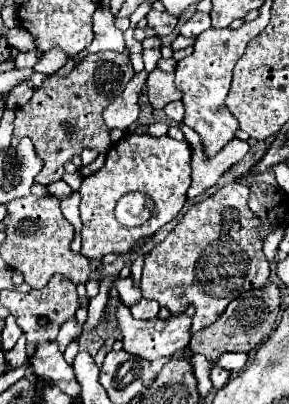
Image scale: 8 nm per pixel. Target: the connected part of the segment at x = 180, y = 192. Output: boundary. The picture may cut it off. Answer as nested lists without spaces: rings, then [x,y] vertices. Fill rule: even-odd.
[[[124,134],[116,144],[110,146],[108,154],[106,154],[106,162],[104,166],[86,176],[82,186],[80,186],[80,216],[82,216],[82,256],[86,258],[102,258],[104,254],[128,254],[132,250],[132,246],[136,246],[140,240],[156,234],[164,224],[168,224],[170,220],[174,220],[178,216],[178,212],[182,210],[184,202],[186,202],[186,190],[190,186],[190,146],[186,142],[178,142],[172,140],[168,136],[160,136],[160,138],[152,138],[148,134]],[[126,192],[144,192],[154,200],[154,210],[152,210],[152,218],[142,224],[140,228],[116,228],[116,218],[114,218],[114,206],[118,200],[118,194],[126,194]]]

